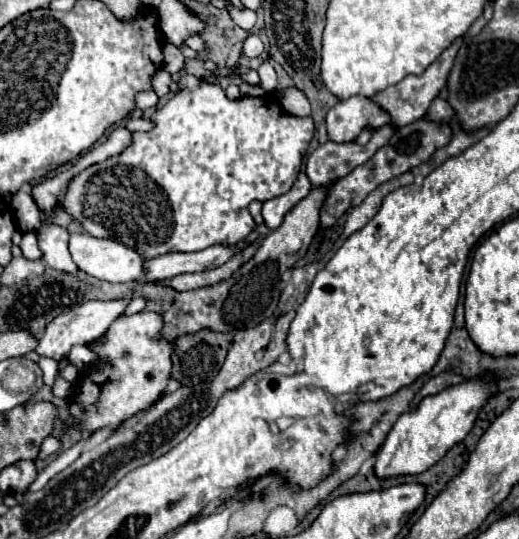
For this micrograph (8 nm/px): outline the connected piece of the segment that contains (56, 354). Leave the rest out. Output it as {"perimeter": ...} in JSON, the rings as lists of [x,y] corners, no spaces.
{"perimeter":[[[87,300],[75,308],[71,308],[71,312],[65,312],[65,314],[59,314],[55,320],[51,320],[51,324],[47,324],[43,336],[39,338],[39,344],[35,348],[35,352],[39,356],[49,356],[49,358],[55,358],[55,360],[61,360],[69,354],[71,346],[75,344],[89,344],[93,342],[95,338],[99,338],[109,326],[111,322],[123,314],[123,310],[127,308],[131,300],[107,300],[107,302],[101,302],[101,300]]]}

